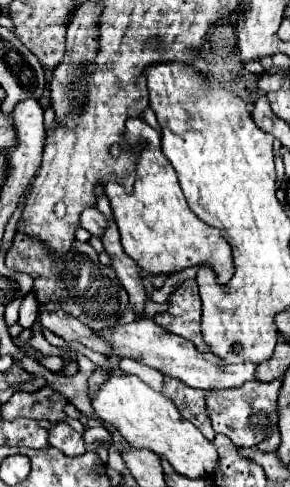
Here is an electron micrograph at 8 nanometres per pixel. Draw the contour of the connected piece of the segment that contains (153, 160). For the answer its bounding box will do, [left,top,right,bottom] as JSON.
[103,117,233,283]

